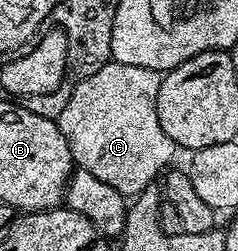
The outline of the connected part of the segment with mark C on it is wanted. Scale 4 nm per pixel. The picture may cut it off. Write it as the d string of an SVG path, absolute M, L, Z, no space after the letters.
M114 60L107 62L101 68L97 68L93 76L85 76L85 80L75 83L69 96L69 104L61 108L57 119L61 132L69 144L72 163L76 167L93 172L97 180L109 184L109 188L117 188L117 192L124 196L141 193L174 163L171 161L175 158L177 147L173 140L169 140L169 136L165 136L161 120L157 120L160 77L160 71L157 70L137 68L133 64L121 64Z

